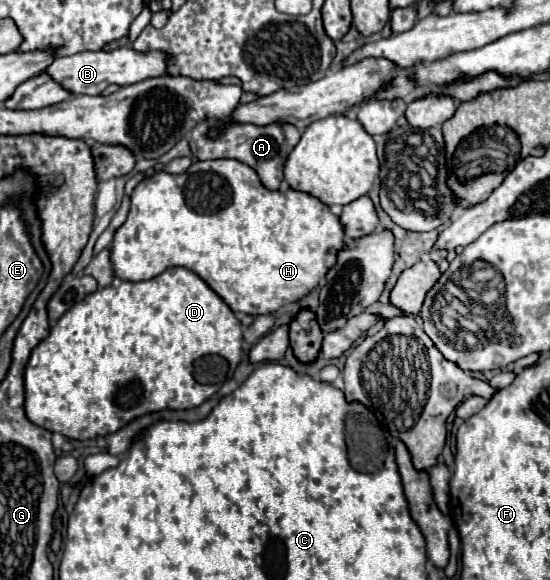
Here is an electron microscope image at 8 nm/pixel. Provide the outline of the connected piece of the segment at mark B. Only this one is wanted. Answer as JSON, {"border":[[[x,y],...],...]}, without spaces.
{"border":[[[119,47],[111,53],[107,53],[107,51],[83,51],[83,53],[69,55],[69,57],[57,57],[45,69],[45,73],[55,83],[59,83],[65,91],[69,91],[71,95],[101,95],[101,91],[111,83],[125,87],[125,85],[139,83],[141,79],[161,77],[165,73],[165,55],[161,55],[159,51],[151,51],[147,55],[141,55],[141,53],[133,51],[131,47]]]}

